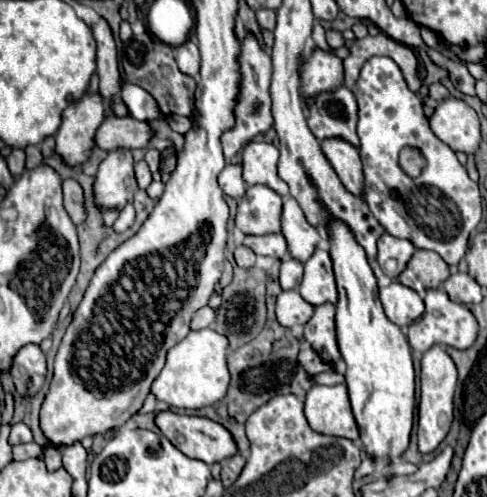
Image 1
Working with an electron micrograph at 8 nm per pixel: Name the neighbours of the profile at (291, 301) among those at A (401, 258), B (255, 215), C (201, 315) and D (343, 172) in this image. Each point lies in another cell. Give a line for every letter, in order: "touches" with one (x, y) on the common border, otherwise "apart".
A: apart
B: apart
C: apart
D: apart

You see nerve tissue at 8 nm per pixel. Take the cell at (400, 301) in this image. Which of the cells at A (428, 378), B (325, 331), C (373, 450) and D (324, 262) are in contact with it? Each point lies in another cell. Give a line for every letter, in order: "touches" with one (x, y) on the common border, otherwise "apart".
A: apart
B: apart
C: touches (386, 314)
D: apart

